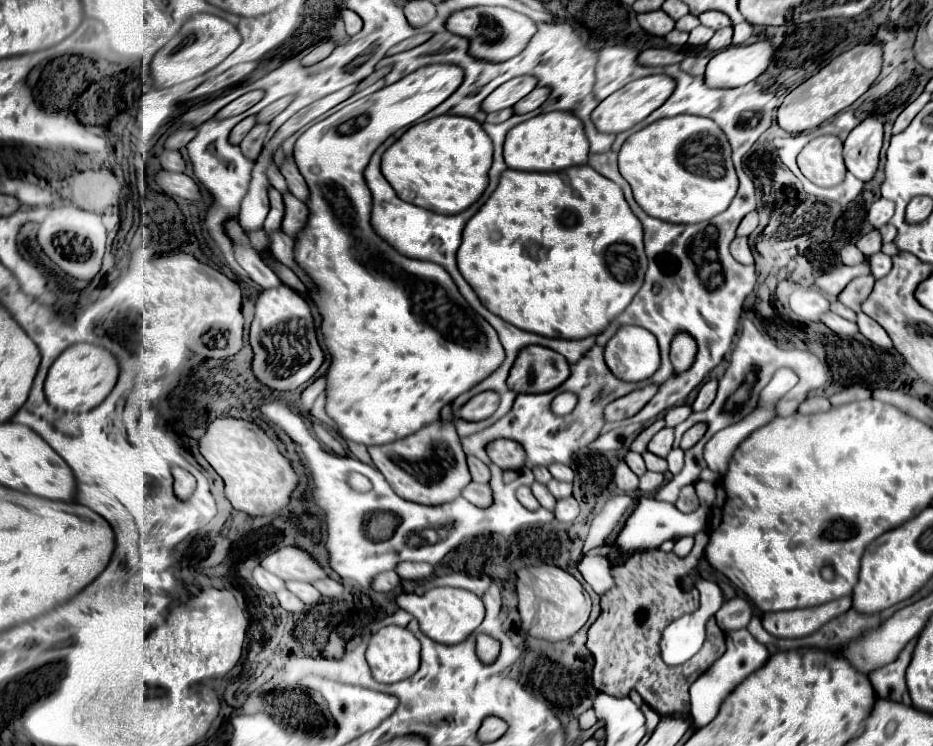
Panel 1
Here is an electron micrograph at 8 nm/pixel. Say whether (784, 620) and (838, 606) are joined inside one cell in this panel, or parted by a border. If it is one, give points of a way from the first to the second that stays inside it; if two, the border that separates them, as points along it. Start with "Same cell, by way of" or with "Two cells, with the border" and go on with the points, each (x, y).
Same cell, by way of (810, 613)

